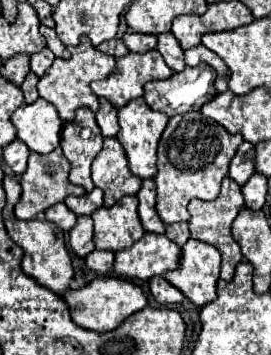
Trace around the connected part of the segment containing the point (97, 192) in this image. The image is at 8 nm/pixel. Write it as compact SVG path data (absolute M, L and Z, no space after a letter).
M94 189L92 193L86 193L82 197L66 197L64 203L76 213L76 215L92 215L96 209L102 207L102 189Z

